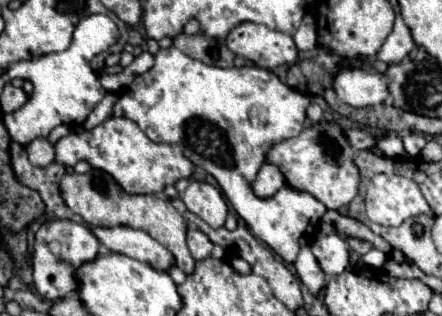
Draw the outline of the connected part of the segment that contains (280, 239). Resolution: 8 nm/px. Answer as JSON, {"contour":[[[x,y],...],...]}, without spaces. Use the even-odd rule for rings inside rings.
{"contour":[[[175,46],[159,50],[155,54],[155,64],[149,72],[137,76],[129,90],[119,96],[119,108],[123,110],[123,116],[137,122],[137,126],[147,134],[153,142],[173,144],[179,146],[183,156],[193,162],[193,166],[203,168],[207,174],[211,174],[221,190],[225,192],[227,200],[239,214],[239,218],[247,224],[247,228],[261,238],[269,248],[273,248],[287,264],[293,264],[297,260],[297,254],[301,250],[301,242],[305,242],[305,236],[313,236],[321,216],[325,214],[325,206],[313,198],[307,192],[295,190],[291,186],[283,186],[277,194],[269,198],[261,198],[253,192],[253,182],[257,178],[257,172],[261,164],[265,162],[267,150],[287,138],[297,136],[303,130],[305,124],[305,108],[309,106],[311,98],[285,86],[273,72],[257,66],[245,66],[245,68],[217,68],[207,66],[199,60],[193,60],[185,56]]]}

